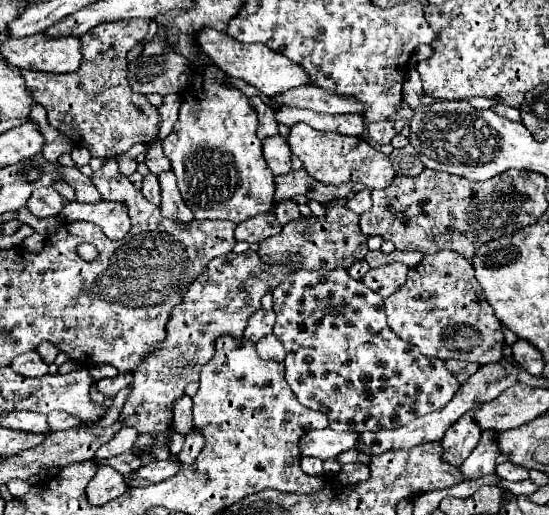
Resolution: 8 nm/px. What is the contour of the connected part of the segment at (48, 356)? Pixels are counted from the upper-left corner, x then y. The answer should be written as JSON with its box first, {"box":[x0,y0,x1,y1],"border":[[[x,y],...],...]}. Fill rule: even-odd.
{"box":[37,343,57,365],"border":[[[43,343],[43,345],[39,345],[37,347],[37,353],[41,355],[41,359],[47,363],[47,365],[51,365],[53,361],[55,361],[55,357],[57,357],[57,347],[53,347],[53,343]]]}

